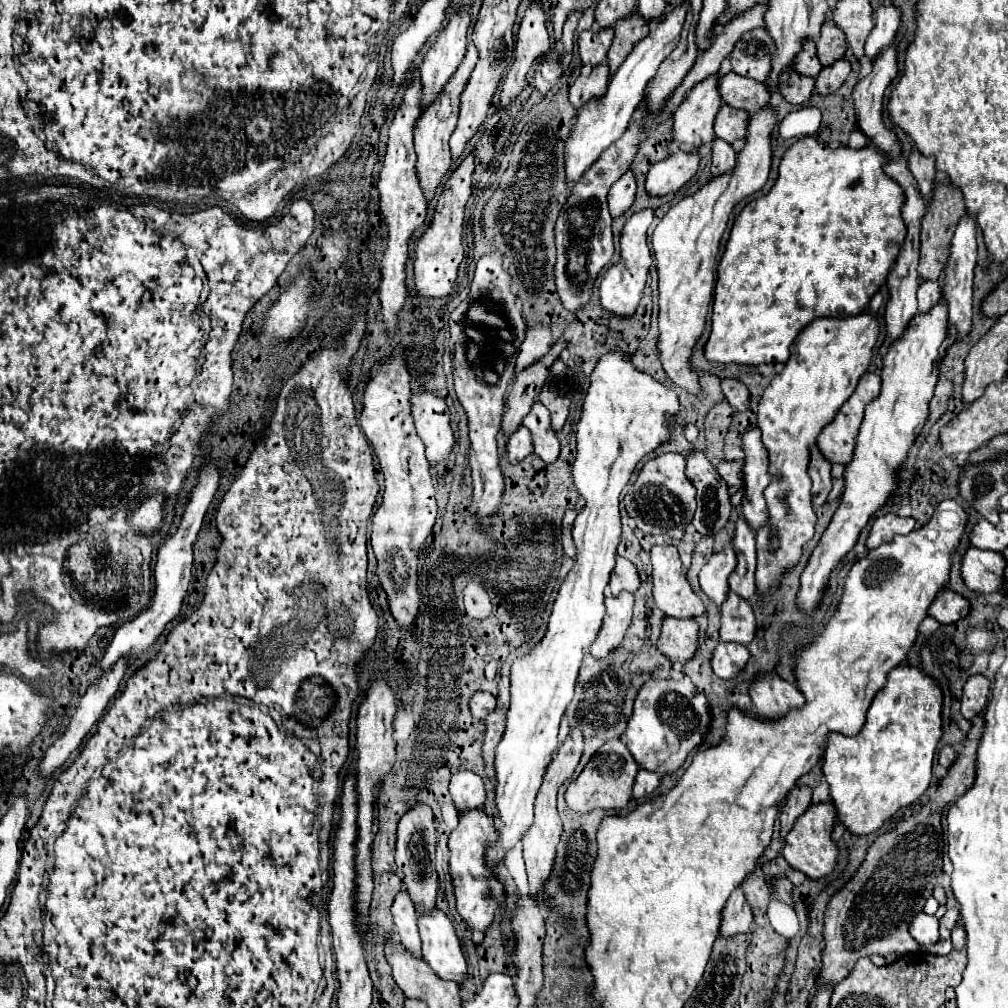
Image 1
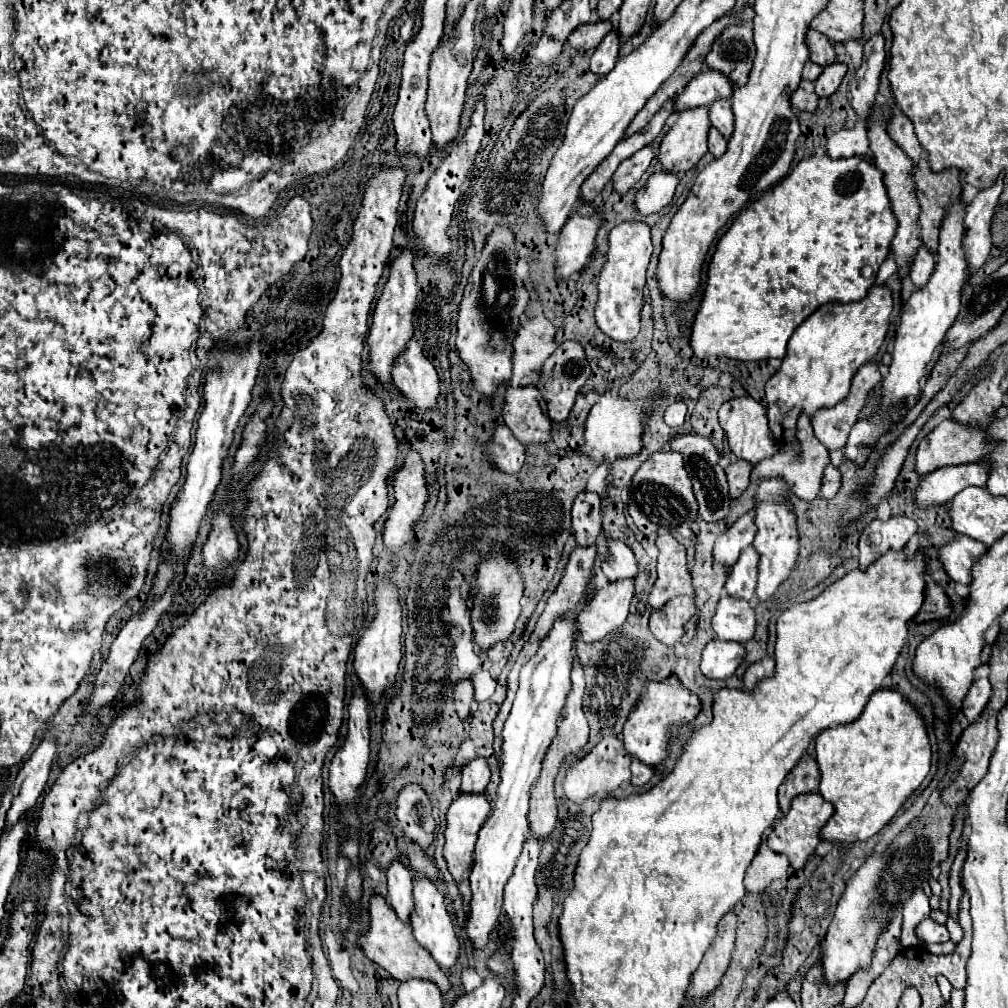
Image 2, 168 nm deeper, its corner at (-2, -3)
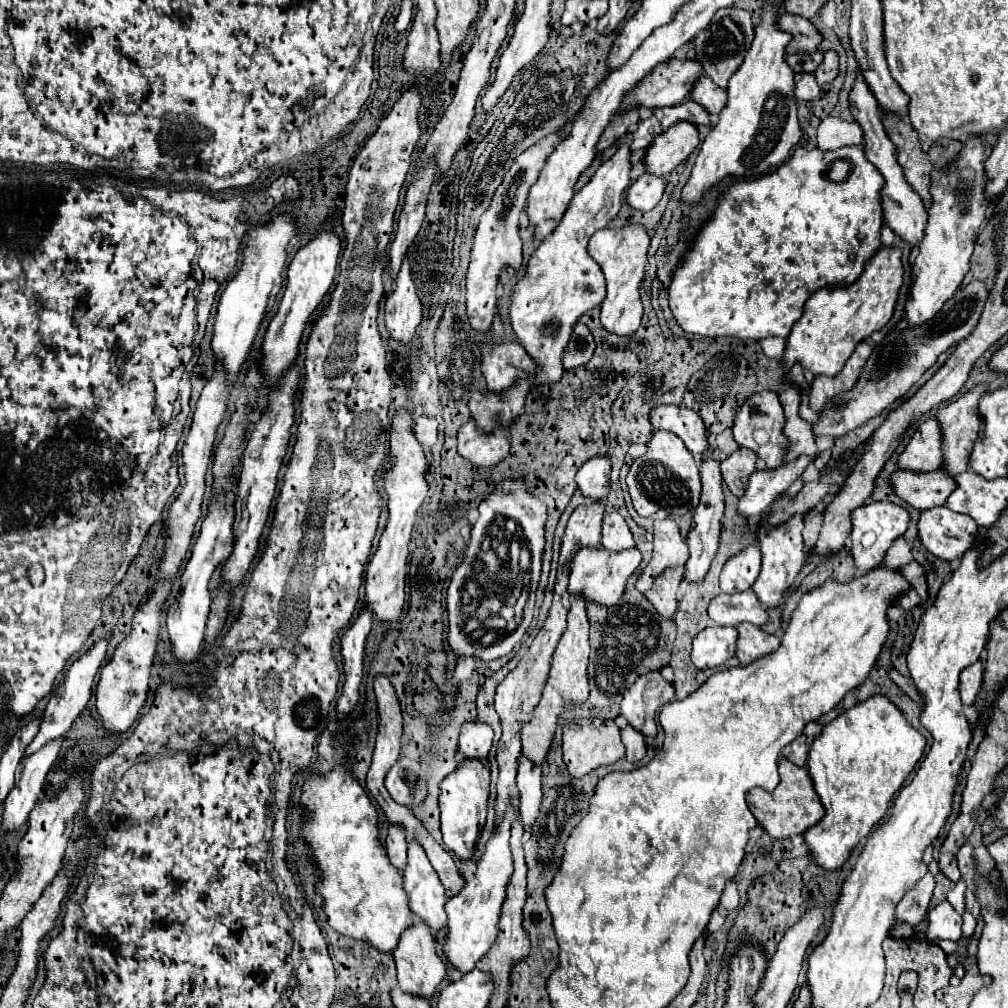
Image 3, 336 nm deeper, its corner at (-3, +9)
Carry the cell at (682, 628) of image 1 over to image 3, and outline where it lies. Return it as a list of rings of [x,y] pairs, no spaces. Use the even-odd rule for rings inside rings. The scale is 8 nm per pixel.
[[[682,566],[680,568],[666,568],[662,574],[656,576],[654,580],[654,588],[650,588],[650,592],[646,592],[646,598],[654,604],[654,608],[664,616],[664,618],[672,618],[676,608],[678,608],[678,600],[676,600],[676,590],[682,582]]]

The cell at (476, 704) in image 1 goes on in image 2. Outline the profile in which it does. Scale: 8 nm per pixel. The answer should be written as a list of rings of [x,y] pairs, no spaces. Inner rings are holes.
[[[461,680],[455,686],[455,708],[463,720],[469,718],[471,714],[471,702],[473,702],[473,684],[471,680]]]

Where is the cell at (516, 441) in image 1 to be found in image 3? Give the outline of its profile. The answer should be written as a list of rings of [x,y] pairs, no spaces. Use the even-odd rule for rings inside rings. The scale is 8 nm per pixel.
[[[468,420],[458,430],[458,454],[482,468],[496,466],[510,452],[510,442],[506,432],[494,432],[494,436],[478,436],[474,432],[474,422]]]

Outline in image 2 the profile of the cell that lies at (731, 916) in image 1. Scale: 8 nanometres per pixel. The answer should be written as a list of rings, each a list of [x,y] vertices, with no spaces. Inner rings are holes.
[[[727,912],[721,924],[717,926],[717,936],[709,950],[703,956],[701,966],[697,968],[691,986],[687,990],[687,1000],[683,1006],[691,1004],[693,998],[701,998],[709,992],[713,992],[719,986],[721,976],[729,968],[731,954],[735,950],[735,934],[737,934],[737,916],[735,912]]]

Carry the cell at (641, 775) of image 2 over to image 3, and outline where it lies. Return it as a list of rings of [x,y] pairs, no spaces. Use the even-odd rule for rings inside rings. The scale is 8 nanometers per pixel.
[[[626,726],[620,730],[622,734],[622,742],[626,746],[626,760],[628,762],[640,762],[646,754],[646,742],[644,742],[644,736],[634,730],[632,726]]]

